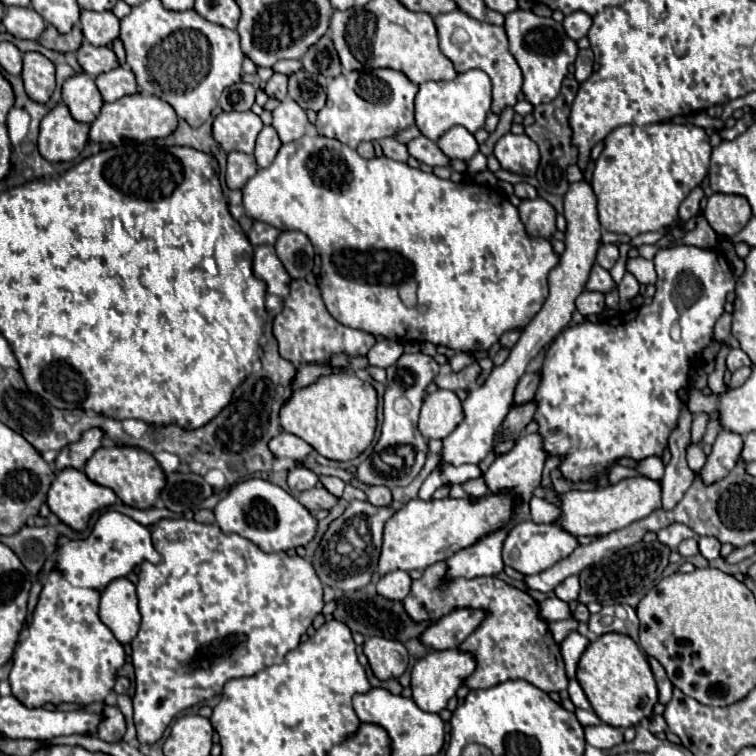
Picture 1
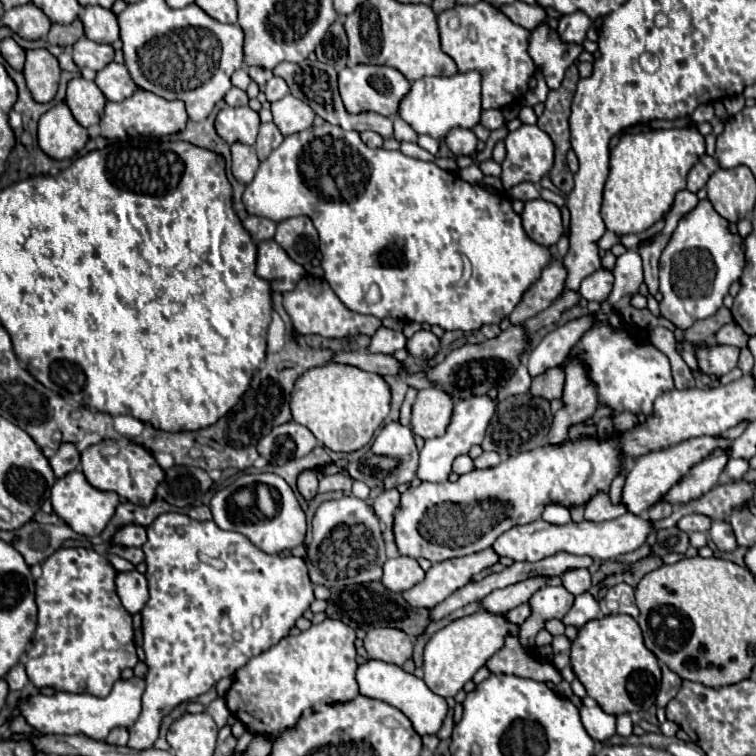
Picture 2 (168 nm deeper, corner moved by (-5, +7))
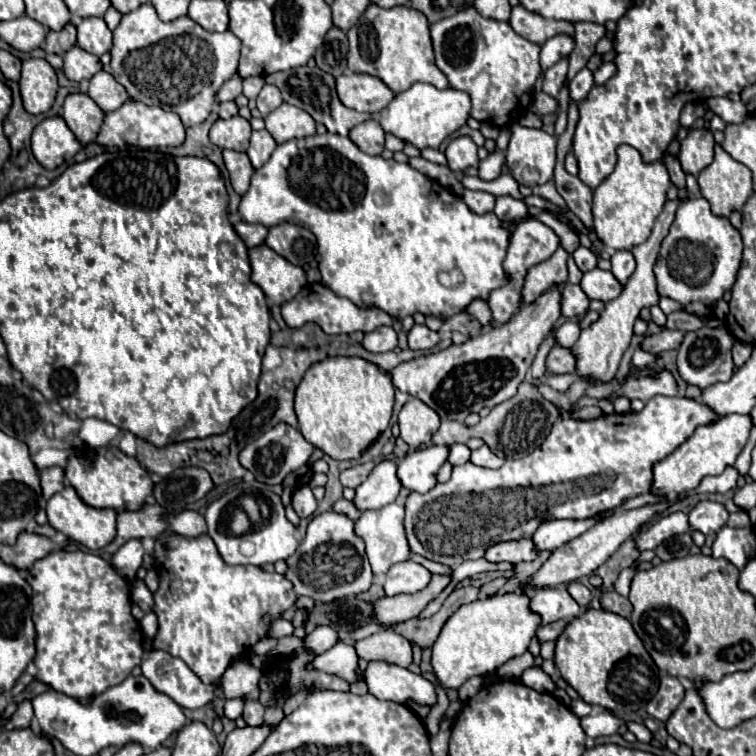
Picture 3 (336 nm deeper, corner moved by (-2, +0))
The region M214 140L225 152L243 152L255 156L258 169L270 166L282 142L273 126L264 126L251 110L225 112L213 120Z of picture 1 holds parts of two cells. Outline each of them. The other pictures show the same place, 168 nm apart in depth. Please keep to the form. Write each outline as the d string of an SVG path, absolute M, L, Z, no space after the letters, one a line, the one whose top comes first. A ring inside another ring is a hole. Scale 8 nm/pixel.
M251 110L225 112L213 120L214 140L225 152L243 152L254 155L256 139L264 128L261 118Z
M264 126L257 135L254 156L258 169L270 166L280 151L282 142L273 126Z

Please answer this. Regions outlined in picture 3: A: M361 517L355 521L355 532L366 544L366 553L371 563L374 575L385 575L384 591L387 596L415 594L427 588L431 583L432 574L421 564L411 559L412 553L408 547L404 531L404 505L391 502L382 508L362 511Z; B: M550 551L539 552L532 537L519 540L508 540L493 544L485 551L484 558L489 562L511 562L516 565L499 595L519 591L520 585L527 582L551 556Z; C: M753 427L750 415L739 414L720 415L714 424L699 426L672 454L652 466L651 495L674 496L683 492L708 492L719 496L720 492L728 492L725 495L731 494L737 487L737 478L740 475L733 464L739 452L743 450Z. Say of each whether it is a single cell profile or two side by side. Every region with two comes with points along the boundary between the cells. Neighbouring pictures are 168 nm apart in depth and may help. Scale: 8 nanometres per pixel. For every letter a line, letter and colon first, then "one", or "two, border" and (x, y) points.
A: two, border (410, 558), (395, 563), (385, 574)
B: two, border (540, 552), (532, 561), (519, 561), (514, 564)
C: two, border (732, 466), (728, 466), (720, 473), (707, 475), (696, 486), (695, 491)

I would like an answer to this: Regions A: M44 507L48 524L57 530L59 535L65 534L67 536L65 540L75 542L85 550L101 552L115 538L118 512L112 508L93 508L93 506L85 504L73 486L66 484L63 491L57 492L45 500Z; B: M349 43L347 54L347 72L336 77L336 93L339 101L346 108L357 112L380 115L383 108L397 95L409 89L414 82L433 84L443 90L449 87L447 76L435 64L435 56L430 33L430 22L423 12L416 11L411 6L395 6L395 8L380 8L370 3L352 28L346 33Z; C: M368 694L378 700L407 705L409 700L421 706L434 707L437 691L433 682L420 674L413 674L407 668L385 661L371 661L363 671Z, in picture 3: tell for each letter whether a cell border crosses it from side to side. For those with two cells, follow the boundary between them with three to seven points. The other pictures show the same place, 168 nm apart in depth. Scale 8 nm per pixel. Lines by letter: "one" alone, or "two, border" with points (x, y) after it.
A: one
B: two, border (347, 72), (363, 72), (376, 75), (395, 95)
C: one

